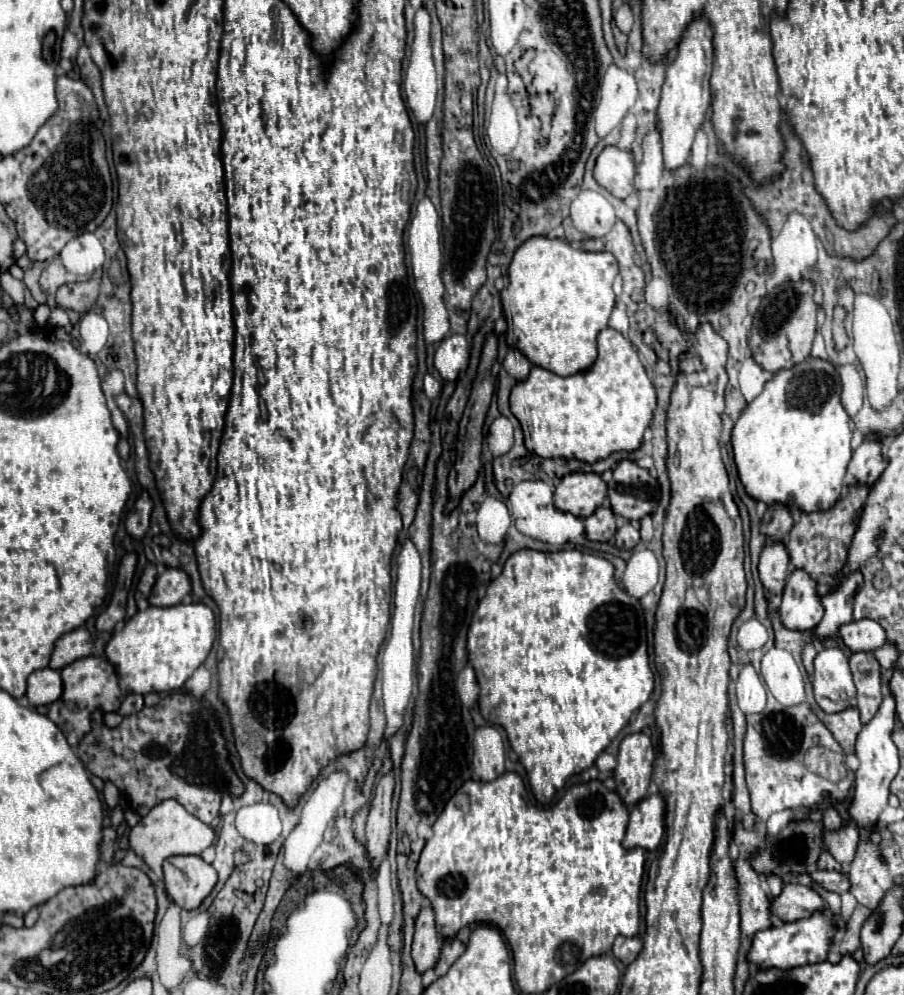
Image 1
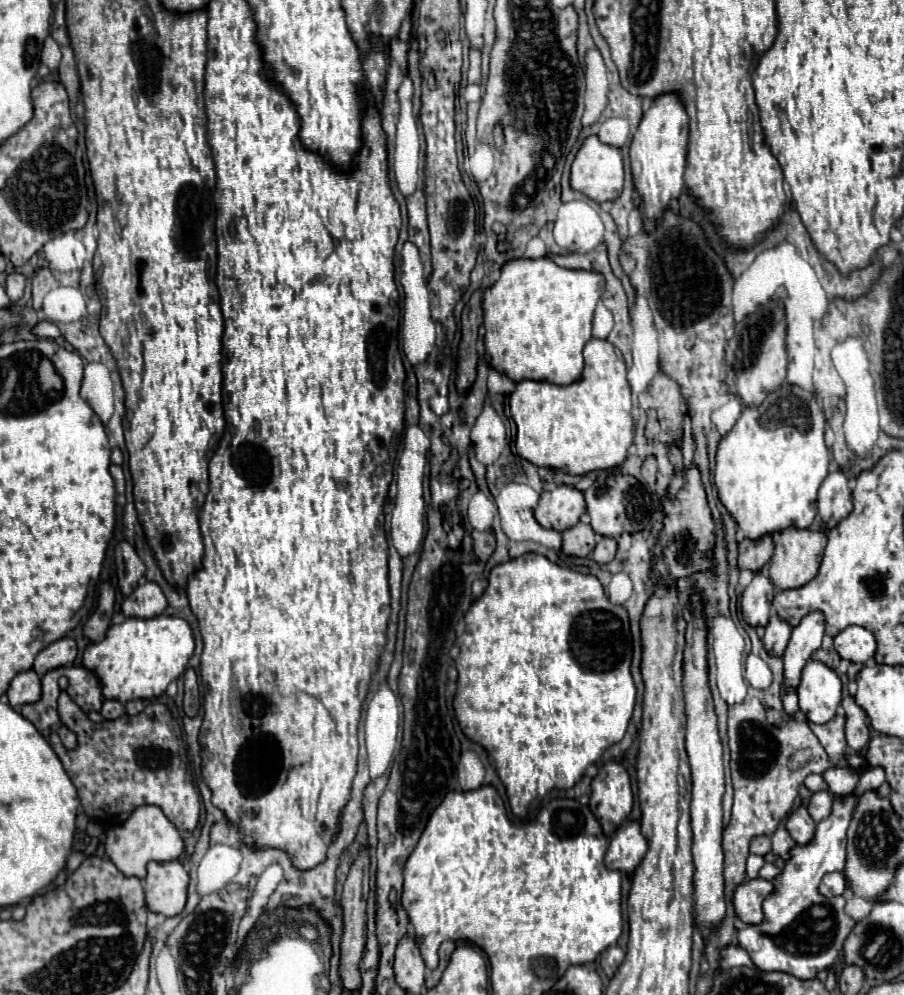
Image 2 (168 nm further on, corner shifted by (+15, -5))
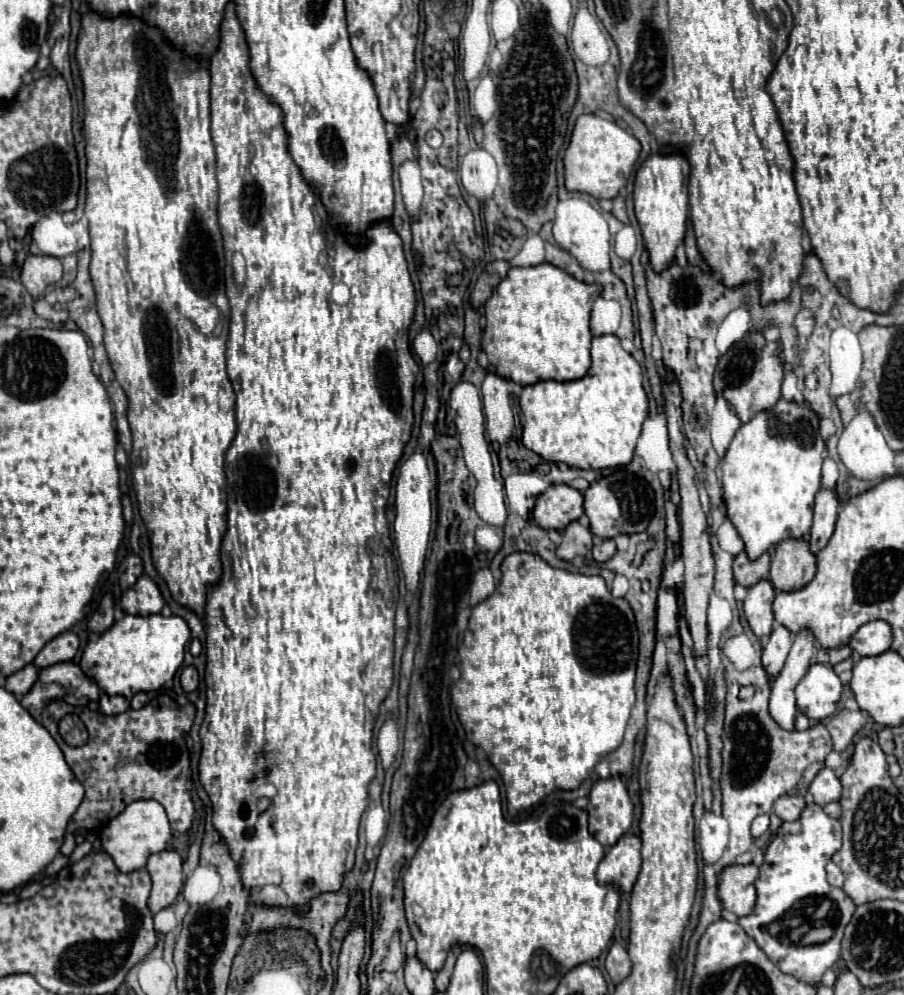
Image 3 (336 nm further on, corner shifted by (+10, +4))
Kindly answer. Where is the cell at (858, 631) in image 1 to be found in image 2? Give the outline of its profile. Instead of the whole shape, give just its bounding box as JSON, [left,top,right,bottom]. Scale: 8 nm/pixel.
[834,626,876,664]

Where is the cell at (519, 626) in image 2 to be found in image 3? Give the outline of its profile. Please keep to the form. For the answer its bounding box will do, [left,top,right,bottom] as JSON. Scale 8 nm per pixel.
[451,553,639,817]

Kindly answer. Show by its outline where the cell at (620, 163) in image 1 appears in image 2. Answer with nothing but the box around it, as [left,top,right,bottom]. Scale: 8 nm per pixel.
[570,136,624,204]

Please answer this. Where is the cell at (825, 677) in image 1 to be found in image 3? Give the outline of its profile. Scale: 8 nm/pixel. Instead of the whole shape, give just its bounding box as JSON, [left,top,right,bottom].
[795,663,843,721]

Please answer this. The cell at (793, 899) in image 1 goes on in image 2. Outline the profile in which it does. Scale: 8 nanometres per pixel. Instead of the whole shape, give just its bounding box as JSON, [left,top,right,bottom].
[734,878,774,924]

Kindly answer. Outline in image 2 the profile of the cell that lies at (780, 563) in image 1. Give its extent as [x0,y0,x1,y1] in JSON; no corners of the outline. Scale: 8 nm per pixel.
[740,572,774,628]

